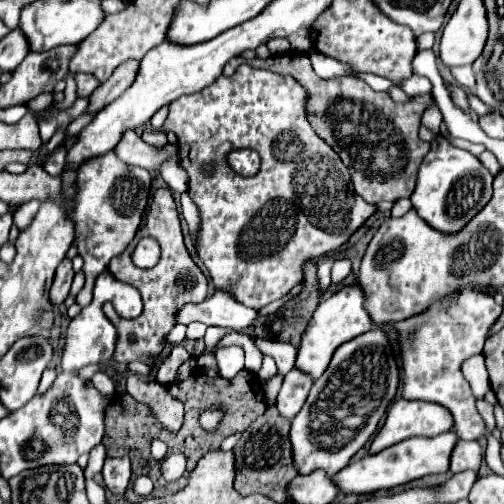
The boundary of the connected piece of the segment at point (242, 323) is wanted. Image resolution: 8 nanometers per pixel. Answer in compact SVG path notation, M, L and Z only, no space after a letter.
M214 291L212 297L208 297L204 303L198 305L186 305L178 313L178 323L192 323L200 321L206 325L218 325L228 327L232 331L244 331L246 327L252 327L252 339L270 339L272 333L268 331L270 325L280 319L282 313L270 313L266 317L260 317L256 309L244 307L236 301L232 301L230 293Z

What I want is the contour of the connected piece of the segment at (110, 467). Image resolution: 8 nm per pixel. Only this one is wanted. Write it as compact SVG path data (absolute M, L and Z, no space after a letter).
M128 457L106 459L102 475L104 475L106 487L114 495L122 495L126 491L126 487L128 487L128 481L130 481L130 459Z

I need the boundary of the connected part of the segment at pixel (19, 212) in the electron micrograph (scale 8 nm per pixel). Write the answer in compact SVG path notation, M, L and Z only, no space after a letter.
M30 201L20 206L13 213L13 224L17 226L19 231L26 229L30 225L34 215L38 212L40 204L39 201Z

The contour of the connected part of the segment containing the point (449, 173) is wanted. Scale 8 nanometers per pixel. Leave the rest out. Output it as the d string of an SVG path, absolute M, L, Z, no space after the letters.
M436 137L432 141L432 151L420 165L418 183L410 199L416 213L428 225L432 225L432 229L452 235L460 233L468 221L492 199L492 179L494 177L484 169L484 165L480 165L478 157L474 157L470 151L454 147L444 137Z

